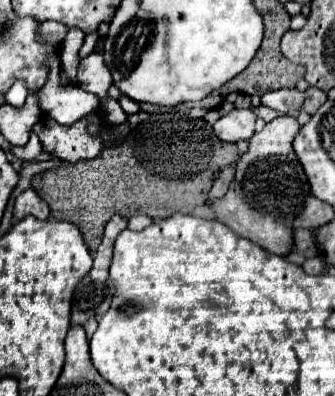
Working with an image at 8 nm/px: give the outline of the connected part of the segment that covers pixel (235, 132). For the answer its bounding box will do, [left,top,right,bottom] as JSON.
[213,108,255,142]

